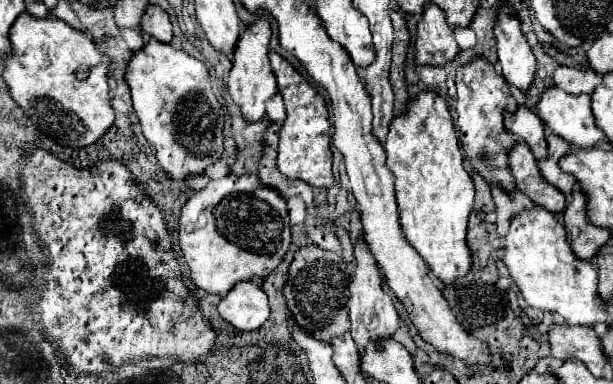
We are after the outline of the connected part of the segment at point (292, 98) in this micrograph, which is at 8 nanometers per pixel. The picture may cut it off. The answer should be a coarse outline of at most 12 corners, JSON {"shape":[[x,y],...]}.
{"shape":[[269,54],[287,118],[277,168],[333,186],[329,112],[317,90]]}

